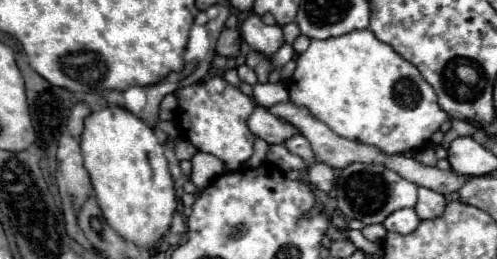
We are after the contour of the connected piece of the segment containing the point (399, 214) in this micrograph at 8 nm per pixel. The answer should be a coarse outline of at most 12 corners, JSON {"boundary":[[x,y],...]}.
{"boundary":[[401,208],[383,226],[389,232],[409,234],[419,226],[413,208]]}

